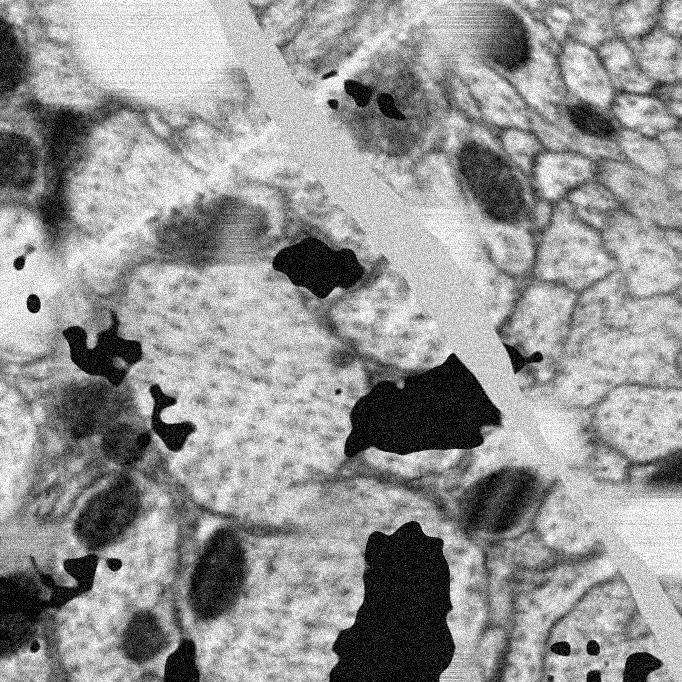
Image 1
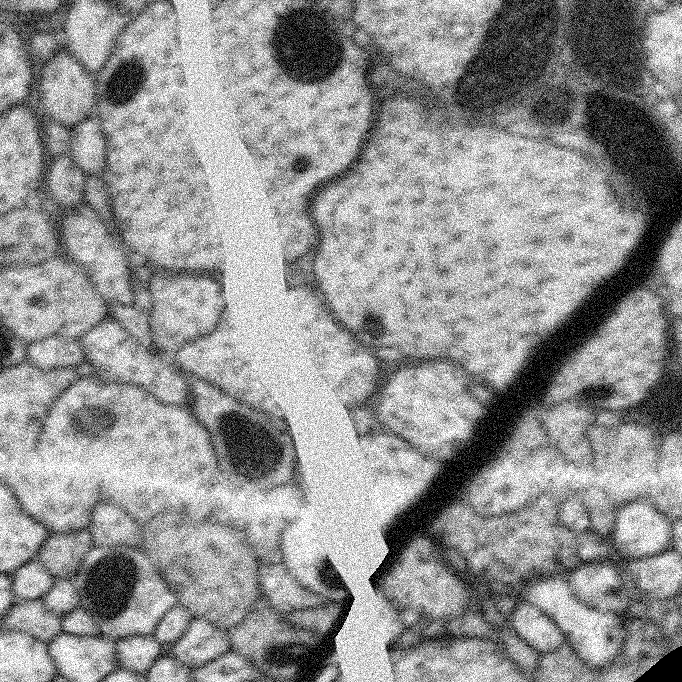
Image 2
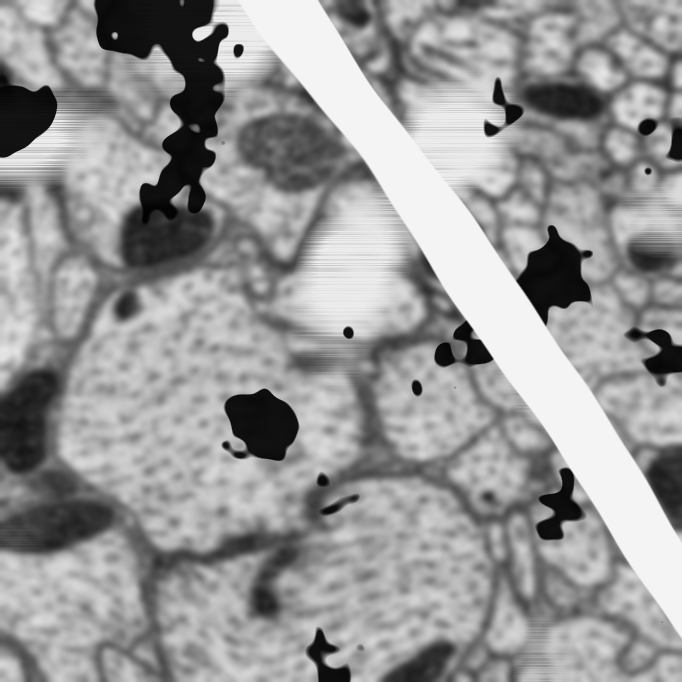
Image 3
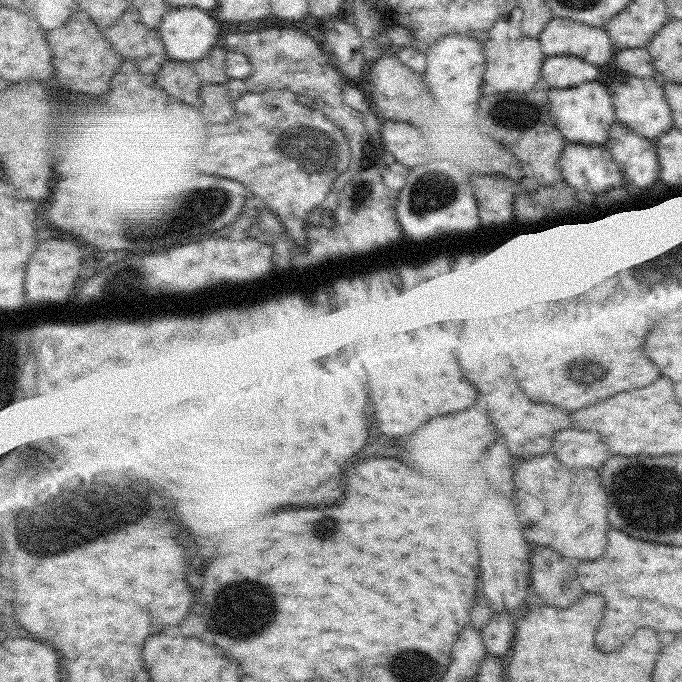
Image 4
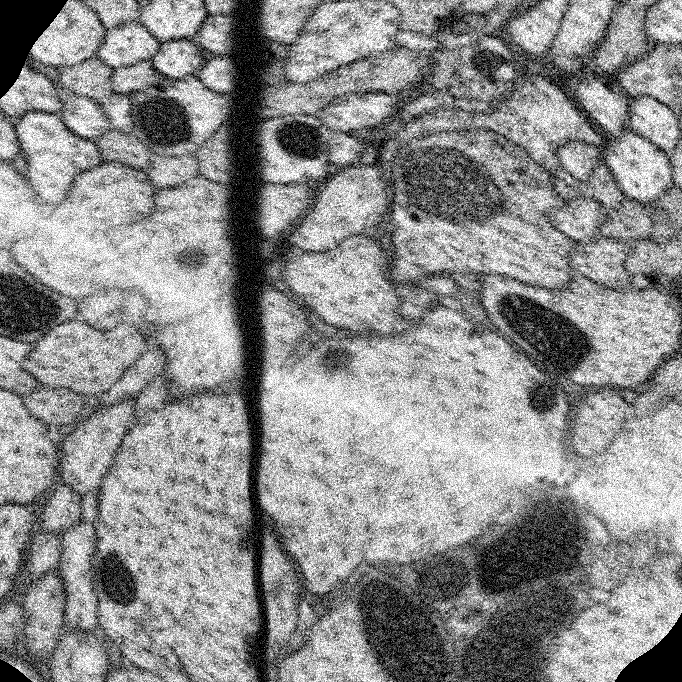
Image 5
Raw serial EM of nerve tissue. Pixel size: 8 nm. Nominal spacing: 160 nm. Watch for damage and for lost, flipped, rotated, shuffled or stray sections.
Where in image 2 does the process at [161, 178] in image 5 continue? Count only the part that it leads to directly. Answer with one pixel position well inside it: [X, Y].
[112, 525]

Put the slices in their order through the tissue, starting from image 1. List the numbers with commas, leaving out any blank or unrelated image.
1, 3, 5, 4, 2

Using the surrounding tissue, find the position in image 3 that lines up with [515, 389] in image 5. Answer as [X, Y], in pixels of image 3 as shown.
[146, 316]

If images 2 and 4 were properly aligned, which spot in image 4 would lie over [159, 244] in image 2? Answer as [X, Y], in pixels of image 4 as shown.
[435, 508]

